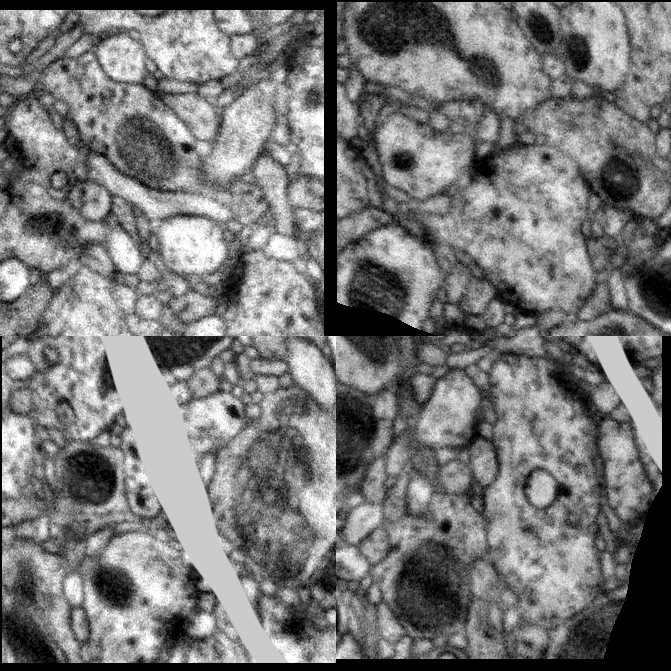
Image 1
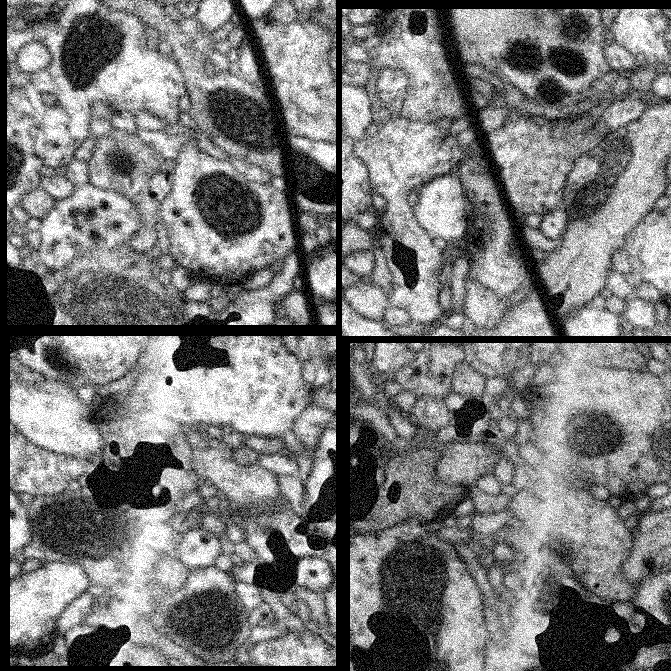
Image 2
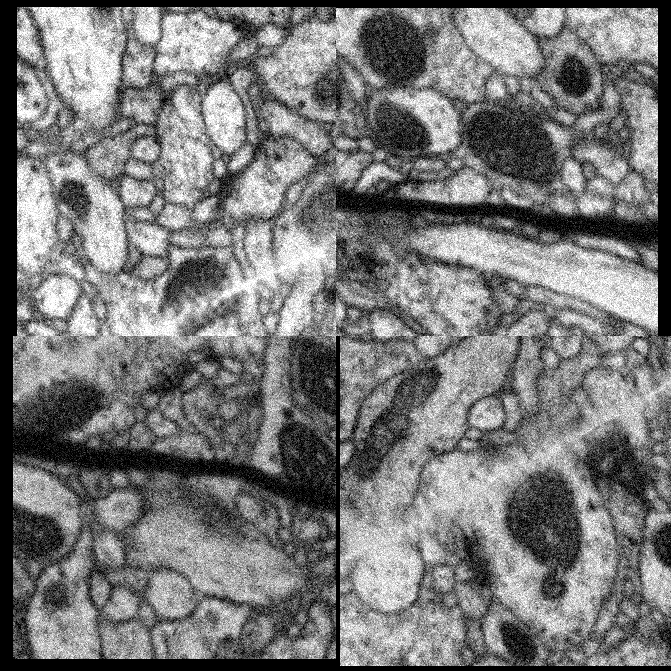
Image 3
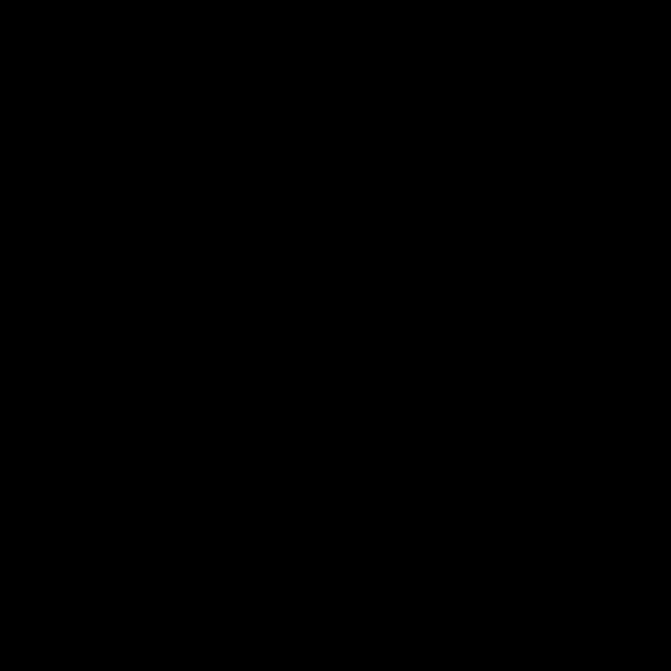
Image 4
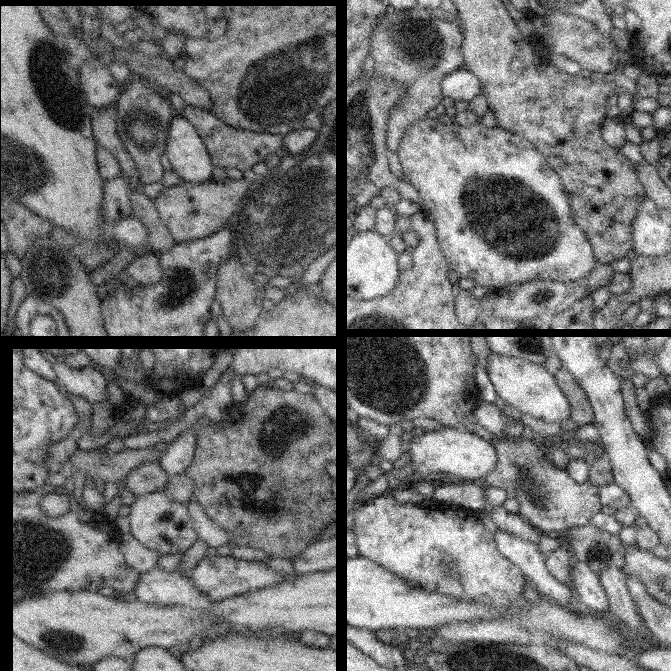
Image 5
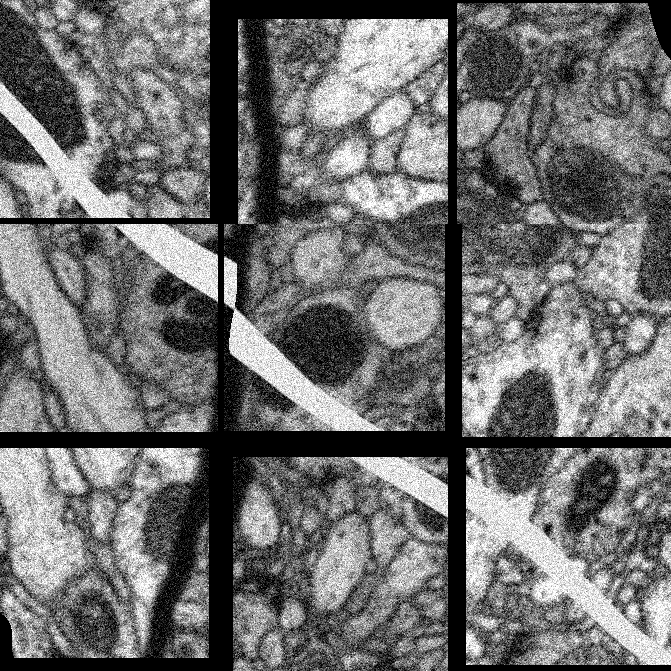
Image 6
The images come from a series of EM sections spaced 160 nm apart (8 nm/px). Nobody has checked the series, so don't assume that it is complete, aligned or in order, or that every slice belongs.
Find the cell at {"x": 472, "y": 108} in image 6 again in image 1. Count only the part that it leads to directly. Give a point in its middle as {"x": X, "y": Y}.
{"x": 122, "y": 58}

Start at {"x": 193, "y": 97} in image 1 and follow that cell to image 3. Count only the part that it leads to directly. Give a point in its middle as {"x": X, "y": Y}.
{"x": 258, "y": 248}

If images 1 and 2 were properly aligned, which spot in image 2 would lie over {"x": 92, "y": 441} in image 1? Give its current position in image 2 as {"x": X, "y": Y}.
{"x": 81, "y": 146}

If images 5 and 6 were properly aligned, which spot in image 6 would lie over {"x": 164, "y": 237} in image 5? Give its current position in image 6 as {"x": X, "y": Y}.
{"x": 397, "y": 134}

